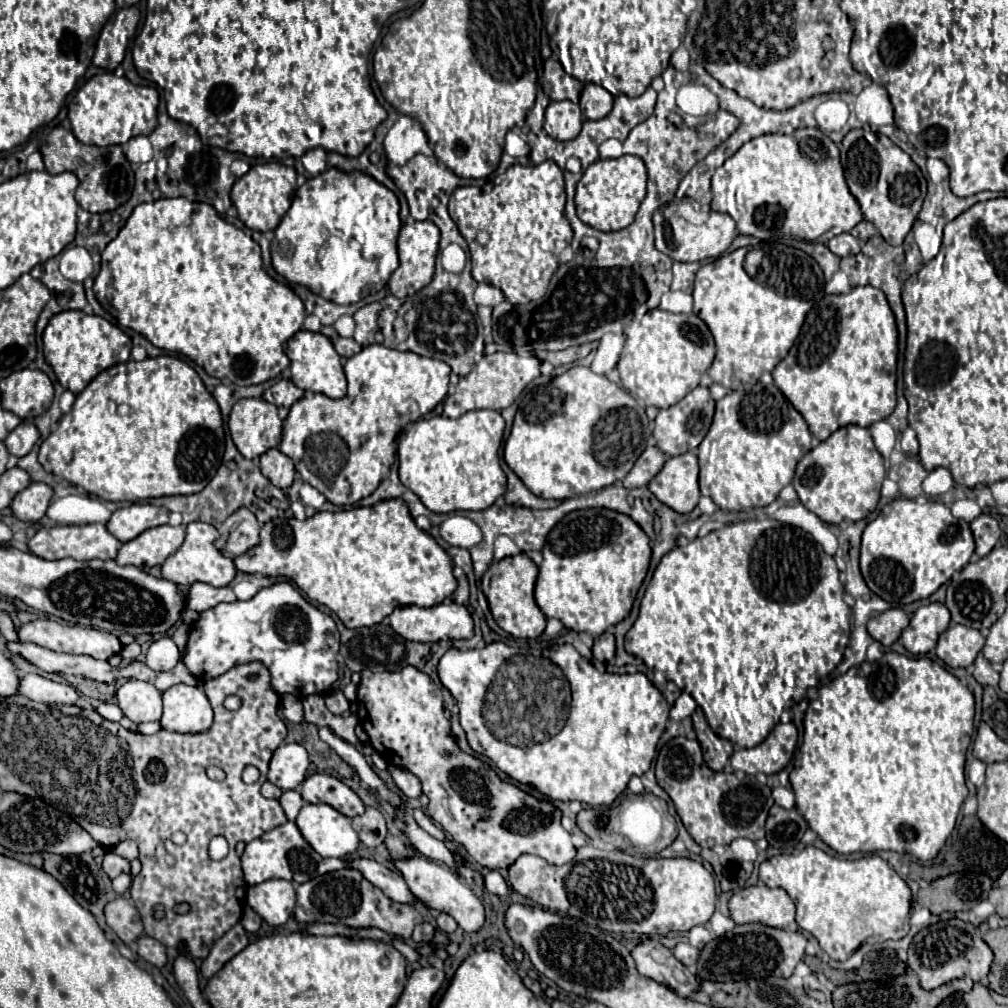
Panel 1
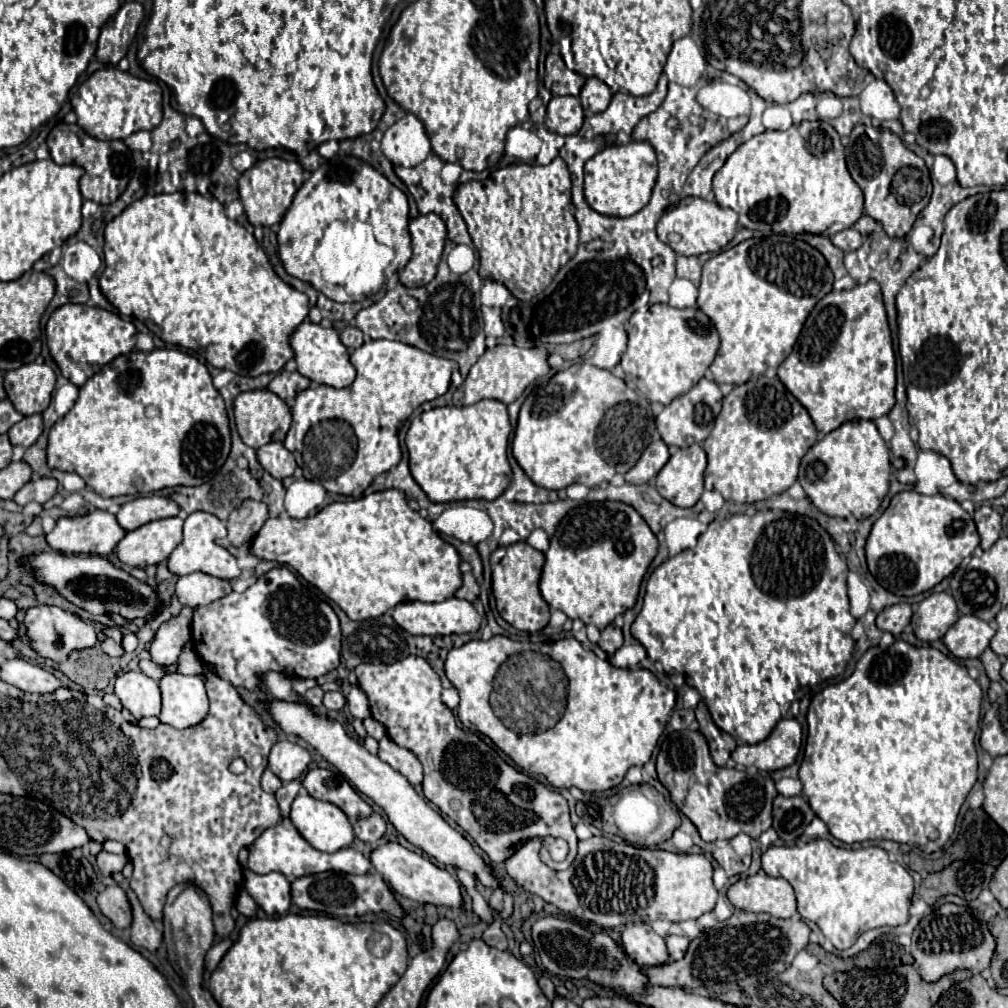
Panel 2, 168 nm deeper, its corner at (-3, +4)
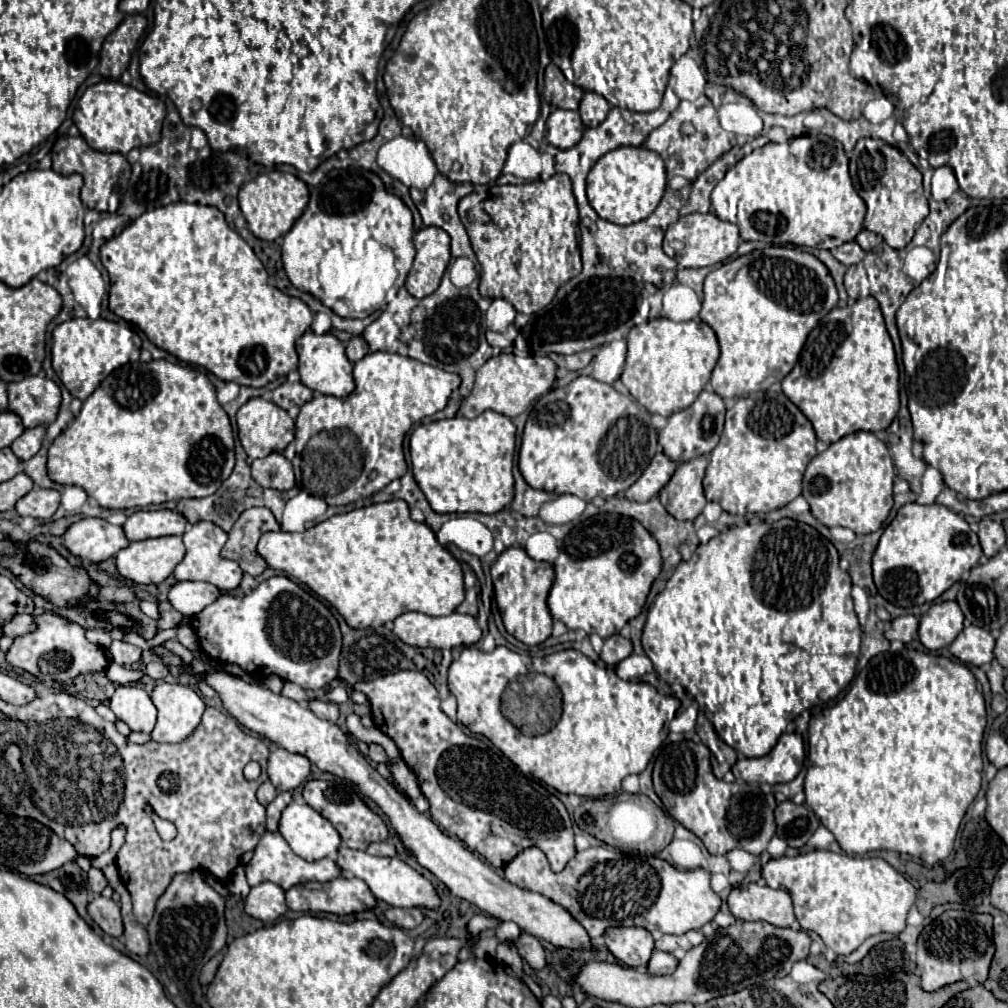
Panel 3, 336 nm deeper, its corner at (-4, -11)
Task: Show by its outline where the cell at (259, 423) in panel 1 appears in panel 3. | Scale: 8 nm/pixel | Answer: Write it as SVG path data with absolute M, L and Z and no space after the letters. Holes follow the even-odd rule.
M254 397L248 403L244 403L236 413L236 425L238 425L238 439L250 459L260 459L270 453L282 453L288 443L294 439L294 421L292 417L272 401L266 401L262 397Z

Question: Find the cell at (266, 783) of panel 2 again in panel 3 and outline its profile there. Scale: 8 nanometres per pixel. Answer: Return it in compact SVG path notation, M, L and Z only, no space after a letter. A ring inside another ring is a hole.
M264 781L264 783L258 787L258 801L260 801L262 805L272 803L272 801L276 799L276 795L278 795L278 791L274 789L274 785L272 785L270 781Z

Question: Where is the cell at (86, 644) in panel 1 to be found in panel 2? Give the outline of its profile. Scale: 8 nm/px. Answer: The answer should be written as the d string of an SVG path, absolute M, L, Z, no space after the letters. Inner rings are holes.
M39 604L27 610L25 620L23 620L27 638L31 642L31 648L49 660L55 662L65 662L69 658L69 654L77 648L91 648L97 644L97 632L93 626L85 624L83 620L79 620L77 615L71 614L59 608L59 606L47 606L47 604Z

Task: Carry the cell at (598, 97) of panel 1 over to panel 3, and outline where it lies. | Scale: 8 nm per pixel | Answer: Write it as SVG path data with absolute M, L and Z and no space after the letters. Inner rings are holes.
M592 91L584 93L584 97L580 101L580 117L586 127L600 125L606 119L608 111L610 111L610 105L602 95L592 93Z

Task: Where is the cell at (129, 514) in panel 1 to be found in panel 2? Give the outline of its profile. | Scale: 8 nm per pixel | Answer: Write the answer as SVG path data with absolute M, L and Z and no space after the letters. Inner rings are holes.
M145 496L145 498L135 498L127 504L123 504L117 514L117 522L123 530L129 532L129 530L135 530L147 522L171 518L177 514L179 514L179 508L171 498Z

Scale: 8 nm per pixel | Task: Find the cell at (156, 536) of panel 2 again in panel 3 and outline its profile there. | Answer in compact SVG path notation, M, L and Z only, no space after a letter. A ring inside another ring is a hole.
M158 537L134 541L116 555L118 573L134 583L158 585L184 559L182 537Z

